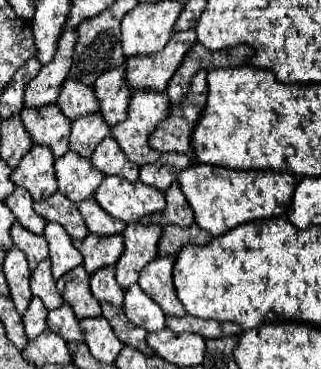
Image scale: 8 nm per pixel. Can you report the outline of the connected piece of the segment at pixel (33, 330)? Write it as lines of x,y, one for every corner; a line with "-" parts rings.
33,298
29,304
29,310
23,316
23,324
25,324
25,332
29,340
37,338
47,328
45,320
47,320
47,308
43,306
39,298

